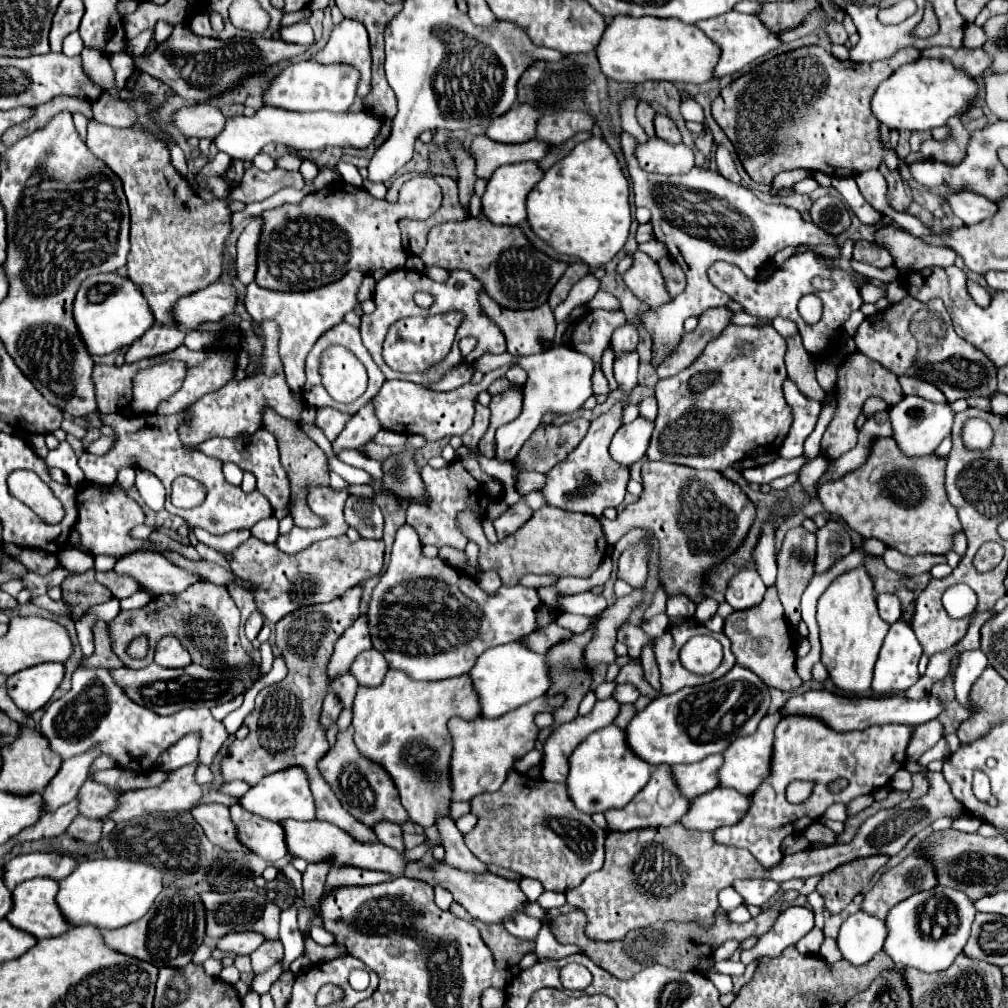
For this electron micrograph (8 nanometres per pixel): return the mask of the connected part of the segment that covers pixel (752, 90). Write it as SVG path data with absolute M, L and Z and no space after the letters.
M802 46L778 54L726 88L712 102L712 116L734 144L752 180L770 184L784 170L816 170L828 176L854 176L874 170L890 154L880 142L870 98L878 84L906 62L920 58L920 50L902 48L892 58L858 64L838 60L820 46Z

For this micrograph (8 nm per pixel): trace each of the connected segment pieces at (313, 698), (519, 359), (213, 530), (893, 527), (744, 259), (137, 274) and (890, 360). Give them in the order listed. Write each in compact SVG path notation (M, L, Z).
M354 586L348 594L336 598L336 602L314 604L302 610L294 610L284 616L276 624L276 648L286 662L288 674L278 684L264 688L256 696L254 710L244 718L244 724L250 728L250 734L244 740L232 742L228 746L226 756L220 762L224 782L242 780L254 786L262 776L268 776L276 770L284 770L288 766L304 766L310 778L310 790L314 794L316 818L328 820L340 826L346 834L356 838L358 842L378 842L372 828L364 826L356 818L352 818L332 794L332 788L320 776L316 764L328 752L326 732L318 722L322 700L328 692L328 684L324 682L324 666L332 654L332 646L340 634L354 624L358 618L358 604L362 596L362 586Z
M556 346L552 350L544 350L540 354L534 356L513 356L508 352L500 355L484 354L475 363L476 370L487 374L507 363L516 362L520 364L528 378L524 382L524 404L522 404L522 414L498 428L496 432L496 458L502 460L514 460L516 454L520 452L522 444L528 440L528 436L534 432L534 428L538 426L538 422L542 420L542 416L546 414L572 414L576 410L582 408L582 404L592 396L592 384L590 384L590 376L594 372L592 360L586 354L580 354L576 350L570 350L566 346Z
M182 412L168 416L168 418L160 418L158 414L136 416L136 418L134 416L124 418L120 414L102 414L102 420L104 420L104 424L114 426L118 440L116 440L116 446L110 452L106 452L104 456L80 456L80 468L84 470L86 480L108 486L116 480L116 472L122 466L128 466L132 462L132 458L136 458L136 464L140 468L156 474L168 492L170 492L170 484L176 476L196 478L198 482L202 482L206 486L206 500L198 508L182 510L182 508L176 508L168 498L166 510L174 516L182 516L184 520L188 520L190 528L200 526L204 530L208 530L210 534L218 534L218 536L238 530L238 528L252 528L256 522L273 514L270 502L258 490L254 490L252 494L244 494L240 490L240 486L232 486L226 482L220 460L204 456L200 452L188 454L184 450L184 444L178 440L178 434L176 434L176 426L182 420Z
M876 438L870 446L870 454L858 470L852 470L838 480L824 482L818 488L818 500L824 510L840 516L864 540L878 538L888 548L896 548L908 556L918 552L946 554L952 550L952 534L962 528L956 508L944 494L946 458L904 458L892 438Z
M620 132L620 146L628 164L628 174L632 178L634 204L646 206L652 212L650 224L654 228L656 240L666 244L670 258L682 266L688 280L686 290L682 294L678 294L670 302L664 302L662 306L648 308L636 318L638 324L644 326L652 338L652 368L658 368L662 364L662 358L666 358L678 346L687 318L700 316L708 308L724 306L730 300L724 292L716 290L708 282L706 268L712 262L726 260L730 264L740 266L748 278L754 278L756 272L768 260L772 260L778 250L786 246L840 246L840 242L832 234L820 230L814 222L804 220L798 210L788 208L784 204L766 204L754 192L744 186L736 186L734 182L728 182L712 168L694 166L688 174L680 176L650 174L644 172L634 158L634 136Z
M90 120L88 122L88 150L100 158L108 168L116 172L116 176L124 184L124 192L130 206L132 228L130 228L130 254L128 254L128 278L140 286L142 294L152 308L156 320L160 324L172 324L170 308L176 298L184 294L192 294L216 282L222 274L222 254L224 254L224 240L230 234L230 210L222 200L214 200L210 204L202 202L190 188L188 180L182 178L170 164L170 152L166 150L164 142L156 140L150 132L134 130L134 128L114 128L108 124L100 124Z
M906 296L898 304L864 318L864 322L860 324L860 328L854 336L856 350L866 354L868 358L880 362L884 368L888 368L896 376L914 376L914 378L922 378L922 380L934 384L938 390L944 392L948 402L954 402L958 398L970 398L970 396L986 396L986 398L992 396L996 392L996 368L980 350L976 350L972 344L964 342L964 338L960 338L954 332L950 320L944 320L946 336L942 338L942 342L928 346L928 348L918 346L916 338L908 330L908 324L910 324L912 314L922 308L930 308L938 314L948 314L944 308L944 302L940 298L920 302L916 298Z

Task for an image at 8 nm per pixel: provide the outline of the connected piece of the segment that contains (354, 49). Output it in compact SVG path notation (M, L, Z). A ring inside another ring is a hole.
M344 20L334 26L328 44L312 54L314 62L320 64L348 64L360 72L356 96L364 98L370 92L370 46L368 32L358 20Z

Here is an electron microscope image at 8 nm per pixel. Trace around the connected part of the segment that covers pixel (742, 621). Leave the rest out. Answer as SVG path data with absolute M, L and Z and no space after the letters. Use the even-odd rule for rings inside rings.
M768 588L764 602L760 606L734 612L726 618L724 634L732 642L732 652L736 662L752 670L768 688L778 688L782 692L792 692L802 684L802 678L796 674L796 640L790 634L790 624L784 618L776 588Z

